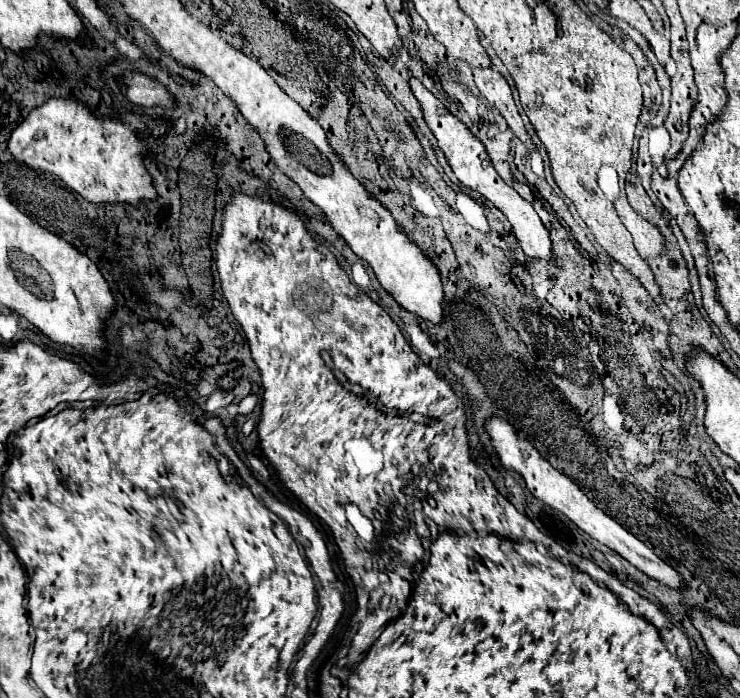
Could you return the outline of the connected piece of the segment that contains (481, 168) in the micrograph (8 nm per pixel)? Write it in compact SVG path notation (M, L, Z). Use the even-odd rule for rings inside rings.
M410 79L410 87L412 87L412 93L416 95L416 99L420 101L422 111L424 111L424 119L426 119L428 127L432 129L432 133L434 133L434 137L438 141L438 147L446 155L446 159L448 159L454 175L458 177L458 181L462 185L478 191L488 201L492 201L508 217L508 221L510 221L510 225L512 225L512 229L514 229L514 233L518 237L518 243L520 243L522 251L530 259L552 261L552 239L550 239L548 229L544 227L544 223L540 221L540 217L532 209L532 205L528 201L524 201L510 185L506 185L502 181L502 177L496 173L496 169L488 161L490 157L488 157L486 147L482 145L482 141L462 121L458 121L428 89L424 89L424 85L418 79Z

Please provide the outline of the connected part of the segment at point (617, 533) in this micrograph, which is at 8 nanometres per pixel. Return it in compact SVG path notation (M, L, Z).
M492 417L486 421L486 431L492 437L492 445L500 457L500 463L504 465L506 471L514 471L518 473L526 485L528 491L538 497L540 501L544 501L546 505L550 505L552 509L564 513L572 523L576 523L584 533L588 533L590 537L594 537L596 541L600 541L602 545L610 547L612 551L616 551L620 557L624 557L628 563L632 563L636 569L640 569L642 573L646 573L648 577L660 581L662 585L676 589L676 591L684 591L688 587L688 581L674 571L666 561L662 561L652 549L648 549L638 537L634 537L630 531L626 531L620 523L616 523L610 515L606 515L602 509L598 509L584 493L582 489L566 475L562 475L560 471L556 471L544 457L540 457L540 453L528 443L528 441L518 441L518 435L514 431L514 427L500 419L500 417Z

